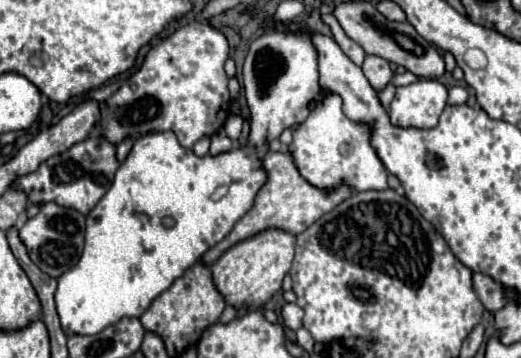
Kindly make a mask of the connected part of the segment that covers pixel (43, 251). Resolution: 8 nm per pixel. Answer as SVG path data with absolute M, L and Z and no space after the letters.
M47 202L41 206L39 214L29 218L25 226L19 230L19 238L25 244L29 258L37 264L37 268L53 278L59 278L63 272L73 268L83 252L83 232L85 232L85 216L77 210L57 206L55 202Z

